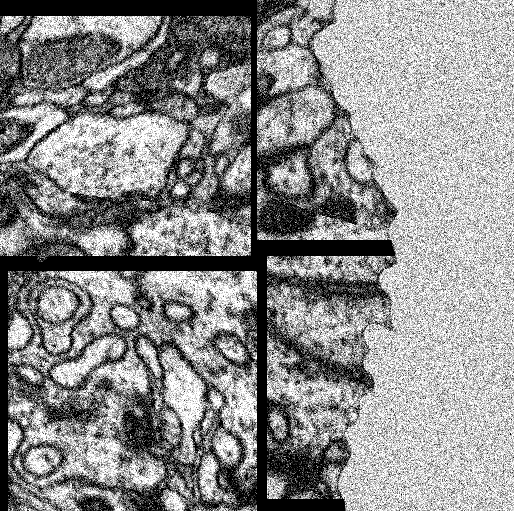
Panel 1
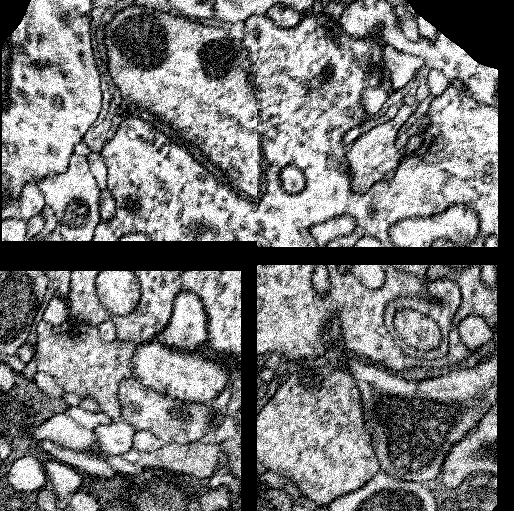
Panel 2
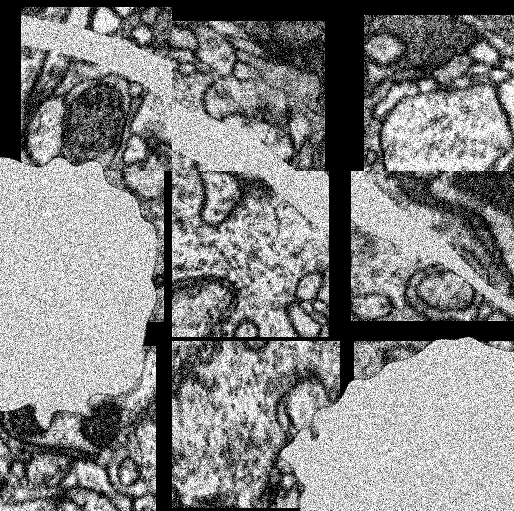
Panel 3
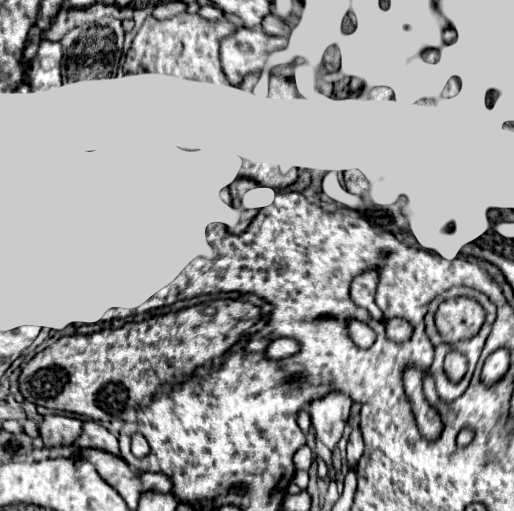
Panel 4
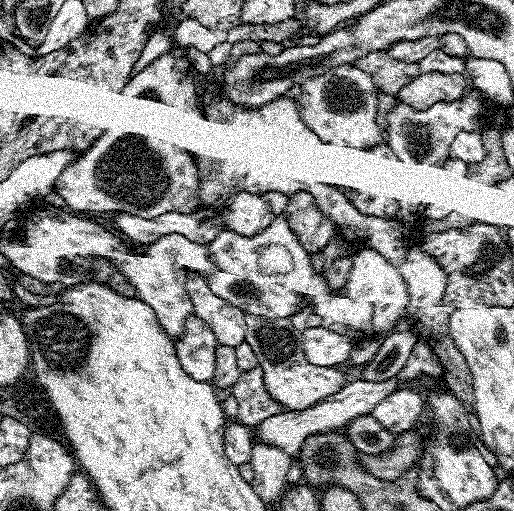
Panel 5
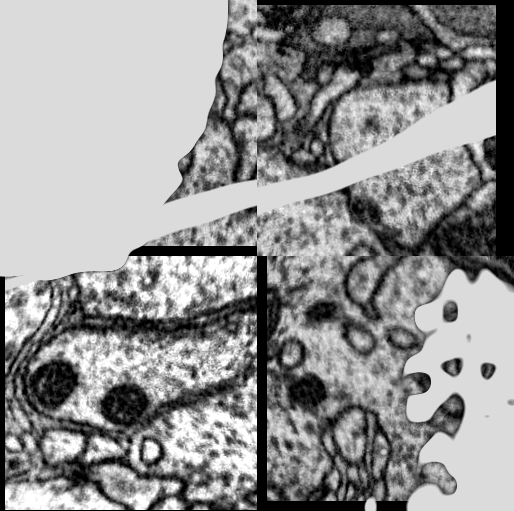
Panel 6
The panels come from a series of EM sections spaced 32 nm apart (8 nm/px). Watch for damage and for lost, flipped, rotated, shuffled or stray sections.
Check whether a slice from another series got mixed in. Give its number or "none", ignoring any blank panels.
5

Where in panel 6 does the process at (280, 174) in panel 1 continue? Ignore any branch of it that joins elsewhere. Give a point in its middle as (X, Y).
(253, 138)

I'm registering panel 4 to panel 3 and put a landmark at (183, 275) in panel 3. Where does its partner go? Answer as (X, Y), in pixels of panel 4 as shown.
(192, 293)

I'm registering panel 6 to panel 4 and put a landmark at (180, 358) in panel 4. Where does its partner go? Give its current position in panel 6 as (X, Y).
(206, 372)

